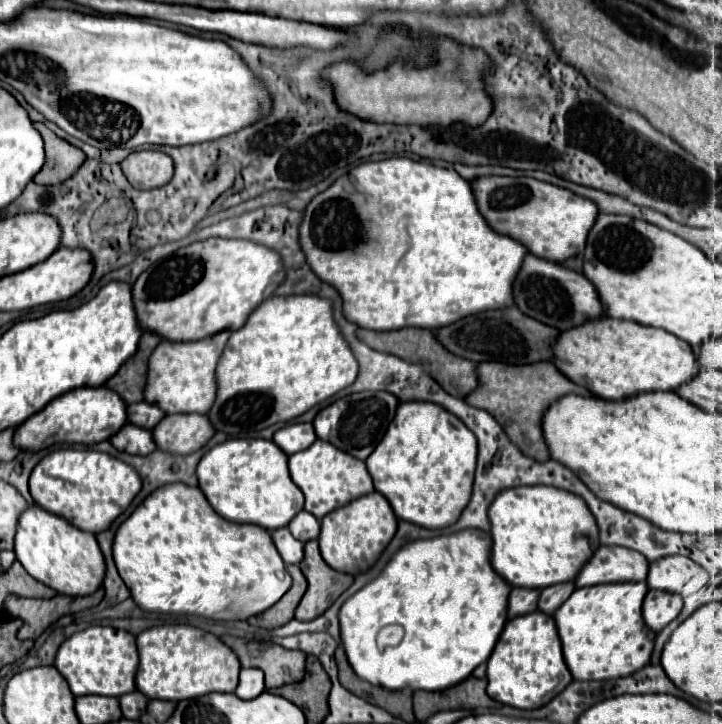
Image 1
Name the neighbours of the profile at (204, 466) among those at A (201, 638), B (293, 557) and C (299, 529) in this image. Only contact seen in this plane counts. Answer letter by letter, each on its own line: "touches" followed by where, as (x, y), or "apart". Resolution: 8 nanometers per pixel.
A: apart
B: touches (279, 527)
C: touches (293, 516)

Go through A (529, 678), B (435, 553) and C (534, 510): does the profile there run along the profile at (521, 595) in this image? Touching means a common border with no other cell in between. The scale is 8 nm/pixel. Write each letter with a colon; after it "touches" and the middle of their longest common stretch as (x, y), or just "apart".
A: touches (523, 614)
B: touches (506, 602)
C: touches (526, 588)

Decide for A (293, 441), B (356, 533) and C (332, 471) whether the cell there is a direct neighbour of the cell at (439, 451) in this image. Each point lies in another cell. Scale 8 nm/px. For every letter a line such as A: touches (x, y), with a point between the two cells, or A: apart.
A: apart
B: touches (388, 502)
C: touches (369, 475)

